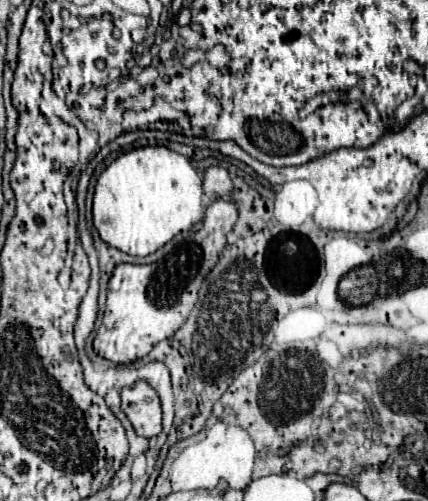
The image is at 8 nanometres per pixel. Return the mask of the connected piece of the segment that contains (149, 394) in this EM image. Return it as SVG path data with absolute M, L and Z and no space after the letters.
M138 381L136 385L122 389L122 411L130 419L136 435L140 437L158 437L162 431L162 411L156 391Z

